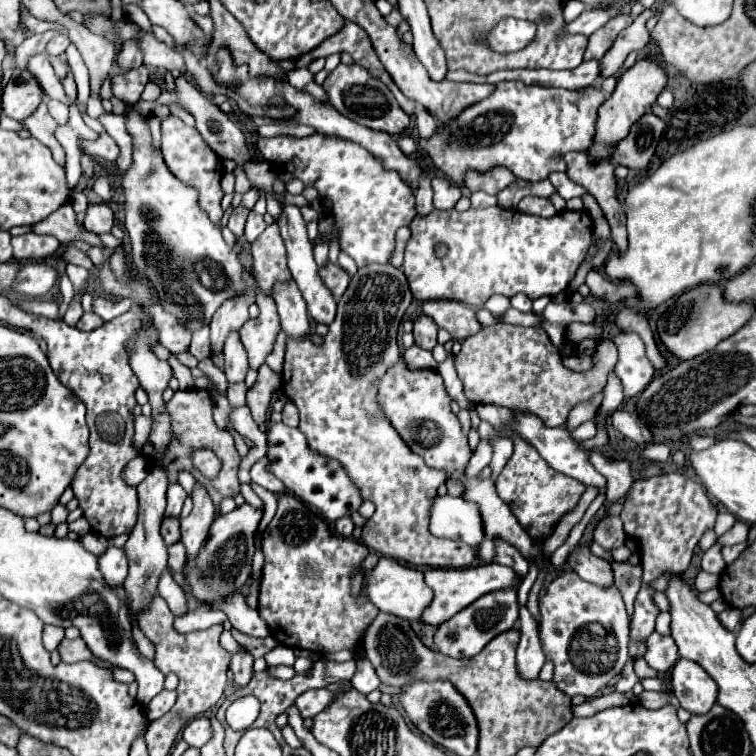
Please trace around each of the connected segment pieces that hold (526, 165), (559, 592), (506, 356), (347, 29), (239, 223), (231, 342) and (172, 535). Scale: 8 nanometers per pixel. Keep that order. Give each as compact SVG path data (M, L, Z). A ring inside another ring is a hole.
M499 82L491 96L465 108L447 126L441 126L429 140L419 140L421 150L431 158L431 162L455 184L463 184L463 174L467 170L485 172L493 166L507 166L517 178L539 182L549 178L553 172L565 172L567 164L561 158L567 152L583 152L591 146L595 134L597 108L605 102L605 94L599 86L587 86L581 90L561 90L545 86L527 86L523 82Z
M565 572L549 584L545 596L539 600L539 608L541 608L543 652L555 664L555 674L553 674L551 682L555 684L557 690L561 690L569 696L581 694L585 698L593 698L621 672L623 664L629 660L629 654L627 654L629 618L625 612L621 592L613 586L611 588L591 586L591 582L581 580L575 572Z
M485 326L475 336L463 340L461 352L455 356L455 370L463 382L463 392L473 404L497 404L511 410L533 412L545 426L561 426L575 404L589 400L607 384L607 374L615 368L617 348L605 338L597 346L593 368L589 372L573 372L563 366L559 350L551 344L543 328L531 326Z
M345 22L343 30L339 30L337 34L333 34L333 38L327 38L327 42L323 42L321 46L317 46L315 50L311 50L311 54L307 56L301 56L297 60L289 60L289 62L279 62L281 68L287 68L287 70L293 70L293 68L303 68L311 62L311 58L321 58L321 56L331 56L331 54L337 54L337 52L347 52L353 56L355 64L363 66L365 70L369 70L369 74L373 74L373 78L379 78L391 92L393 96L397 98L399 106L409 114L413 116L415 112L415 102L405 98L401 94L401 90L397 88L397 84L391 80L389 72L383 68L383 64L379 62L377 54L375 54L375 48L371 46L371 40L367 36L367 32L353 24L353 22Z
M237 206L233 212L231 212L231 218L229 218L229 230L237 236L237 238L243 238L243 228L245 228L245 220L247 220L247 214L249 210L243 208L243 206Z
M229 332L229 338L225 338L225 376L229 382L241 382L247 374L247 354L239 340L239 332Z
M167 516L161 524L161 536L167 544L175 544L179 542L179 518Z

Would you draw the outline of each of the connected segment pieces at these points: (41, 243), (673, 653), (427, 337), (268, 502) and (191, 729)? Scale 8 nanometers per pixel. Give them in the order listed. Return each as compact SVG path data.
M23 234L13 238L13 254L15 260L23 258L43 258L53 254L59 248L59 240L53 236L41 236L41 234Z
M653 632L647 638L647 654L645 654L645 662L655 668L657 672L667 672L675 660L677 660L677 646L673 642L671 636L661 636L657 632Z
M419 314L413 320L413 336L421 348L433 350L437 344L437 324L427 314Z
M251 483L250 486L264 503L264 514L258 528L259 532L264 534L265 530L267 530L269 522L271 522L276 513L277 499L275 494L265 488L261 488L255 483Z
M201 716L201 718L191 720L191 722L185 726L185 730L183 730L183 740L185 740L189 746L193 746L193 748L201 748L205 742L209 742L211 734L213 734L213 732L211 732L211 722L209 722L209 718Z

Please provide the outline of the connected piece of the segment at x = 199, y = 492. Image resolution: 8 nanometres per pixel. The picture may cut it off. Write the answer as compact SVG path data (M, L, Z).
M195 482L191 498L193 498L193 510L187 518L181 520L181 542L185 544L189 558L197 556L199 548L207 542L209 526L215 518L215 506L207 490L199 482Z

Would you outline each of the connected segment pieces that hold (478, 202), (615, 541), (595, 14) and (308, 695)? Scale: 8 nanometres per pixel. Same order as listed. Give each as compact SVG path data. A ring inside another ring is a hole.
M475 192L471 194L471 206L473 208L485 208L485 206L497 206L497 198L489 196L485 192Z
M609 516L602 519L593 531L593 539L605 552L615 550L625 543L625 531L619 516Z
M587 8L579 18L575 18L573 22L567 22L563 26L563 32L565 34L593 34L597 28L601 28L605 22L609 20L609 14L607 10L603 8Z
M307 690L295 700L303 718L317 716L321 710L325 710L325 706L329 706L329 702L333 702L331 690Z

